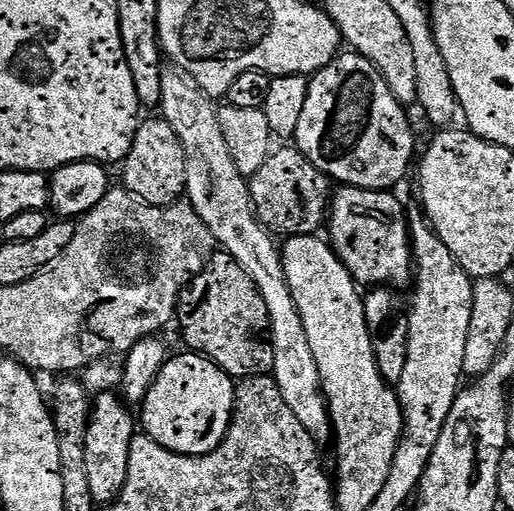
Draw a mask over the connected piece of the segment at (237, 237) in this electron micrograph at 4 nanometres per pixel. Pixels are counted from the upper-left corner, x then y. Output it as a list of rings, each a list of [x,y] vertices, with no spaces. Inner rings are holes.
[[[175,66],[165,67],[162,74],[162,98],[160,99],[159,111],[163,119],[178,134],[178,138],[184,147],[184,157],[188,159],[188,186],[186,189],[187,203],[194,206],[198,218],[206,222],[213,241],[223,251],[229,252],[236,261],[250,274],[250,278],[258,285],[284,284],[284,258],[273,233],[269,232],[260,219],[256,216],[256,210],[252,207],[252,196],[248,193],[248,180],[240,173],[238,166],[234,164],[234,158],[230,156],[230,150],[226,146],[226,138],[222,136],[220,114],[213,97],[206,95],[185,72],[181,72]]]

